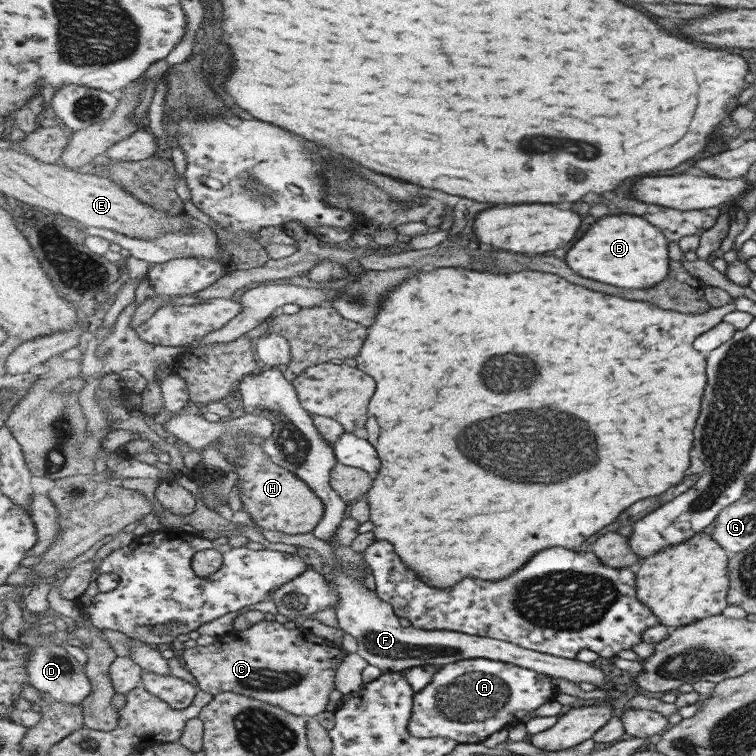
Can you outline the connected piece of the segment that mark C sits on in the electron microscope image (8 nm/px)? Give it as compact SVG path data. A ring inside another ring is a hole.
M269 620L259 622L247 631L233 630L217 638L209 646L195 646L195 648L182 648L182 650L179 659L198 682L200 690L212 695L223 692L244 694L305 718L313 718L316 714L325 712L331 690L337 690L335 682L337 669L348 655L344 646L339 647L334 643L318 640L311 632L300 626L287 629L283 623L269 622Z

